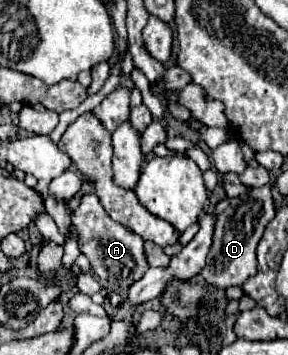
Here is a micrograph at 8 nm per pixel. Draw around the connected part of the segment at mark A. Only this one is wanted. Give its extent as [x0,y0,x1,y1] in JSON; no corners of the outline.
[72,193,150,293]

